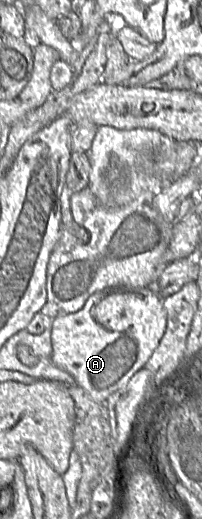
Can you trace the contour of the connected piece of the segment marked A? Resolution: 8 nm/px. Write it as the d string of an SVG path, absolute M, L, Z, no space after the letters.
M154 287L105 289L92 294L80 310L51 320L52 363L69 373L94 401L105 403L111 394L124 388L130 378L145 367L162 339L167 323L163 299Z

